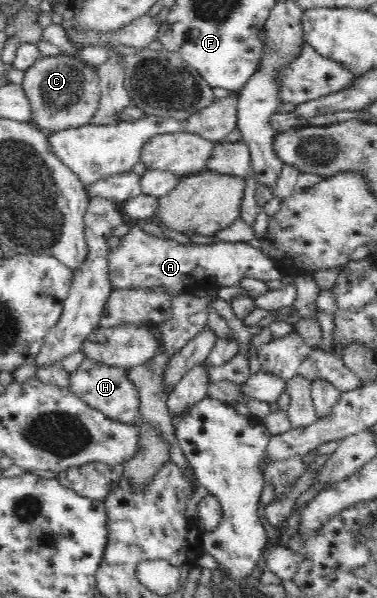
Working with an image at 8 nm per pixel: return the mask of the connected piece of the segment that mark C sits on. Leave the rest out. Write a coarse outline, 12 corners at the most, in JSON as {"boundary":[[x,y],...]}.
{"boundary":[[77,55],[37,58],[21,86],[29,123],[47,133],[89,124],[101,99]]}

